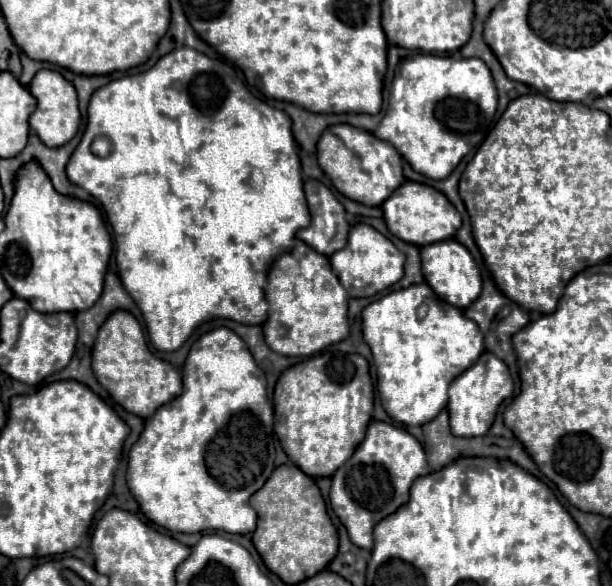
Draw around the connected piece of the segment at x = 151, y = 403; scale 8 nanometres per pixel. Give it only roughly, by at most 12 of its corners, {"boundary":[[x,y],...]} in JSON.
{"boundary":[[113,312],[93,372],[139,418],[181,392],[177,368],[151,354],[141,324]]}

